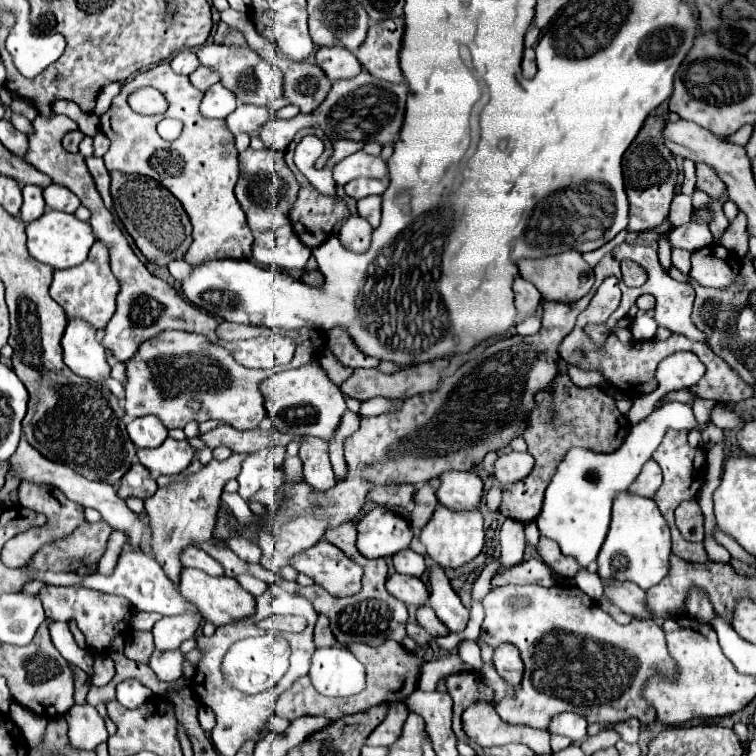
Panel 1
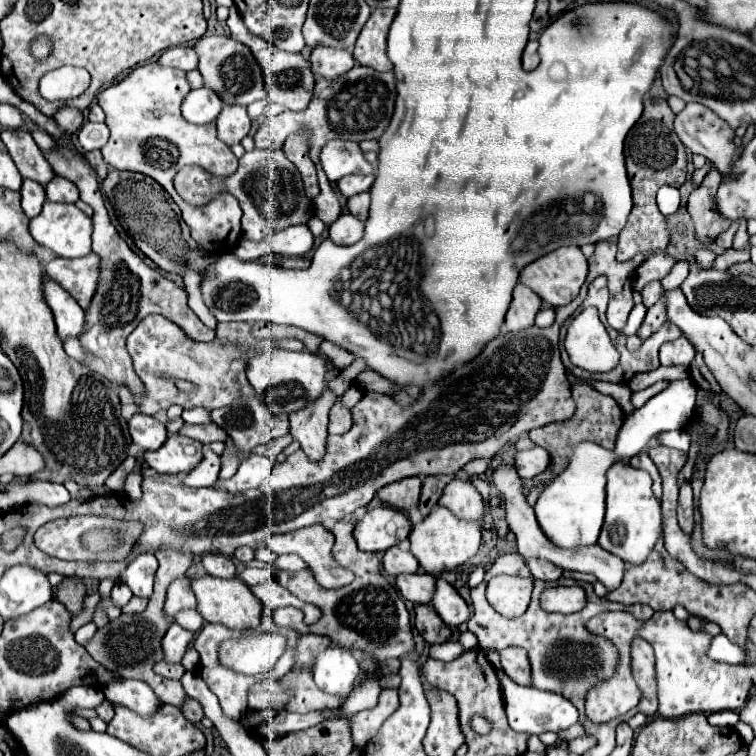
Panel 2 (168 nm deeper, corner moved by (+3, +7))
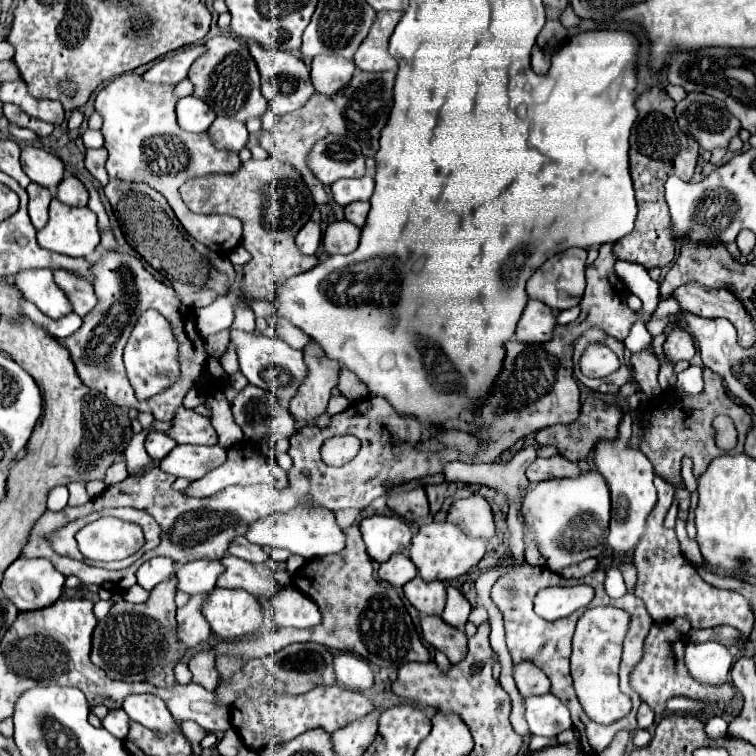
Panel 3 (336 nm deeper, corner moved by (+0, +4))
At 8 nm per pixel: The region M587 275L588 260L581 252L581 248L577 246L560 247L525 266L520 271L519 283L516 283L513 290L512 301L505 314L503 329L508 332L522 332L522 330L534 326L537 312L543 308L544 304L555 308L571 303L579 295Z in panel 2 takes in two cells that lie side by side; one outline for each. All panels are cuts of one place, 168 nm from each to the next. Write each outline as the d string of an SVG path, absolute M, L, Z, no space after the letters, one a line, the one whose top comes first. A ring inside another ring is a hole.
M563 246L525 266L520 271L519 282L533 289L541 297L543 304L555 308L571 303L579 295L587 275L588 260L581 252L581 248L577 246Z
M516 283L512 293L512 301L505 314L503 329L517 332L534 326L537 312L543 308L541 297L526 285Z

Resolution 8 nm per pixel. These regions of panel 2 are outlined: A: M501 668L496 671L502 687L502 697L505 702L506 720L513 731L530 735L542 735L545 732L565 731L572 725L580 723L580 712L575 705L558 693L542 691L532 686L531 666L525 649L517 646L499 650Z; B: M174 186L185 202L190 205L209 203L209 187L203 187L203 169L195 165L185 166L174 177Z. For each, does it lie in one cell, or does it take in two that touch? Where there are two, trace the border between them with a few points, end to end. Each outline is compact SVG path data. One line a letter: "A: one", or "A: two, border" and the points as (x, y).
A: two, border (502, 669), (514, 682), (531, 685)
B: one

